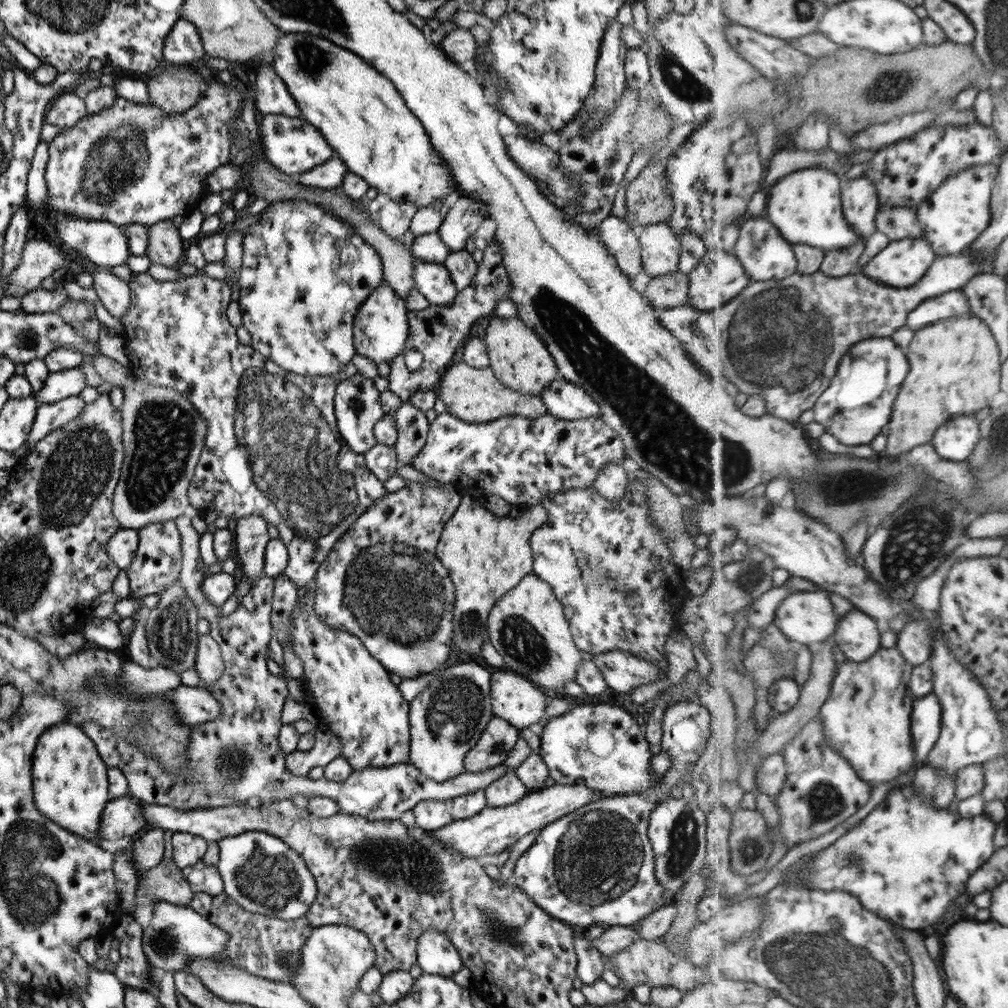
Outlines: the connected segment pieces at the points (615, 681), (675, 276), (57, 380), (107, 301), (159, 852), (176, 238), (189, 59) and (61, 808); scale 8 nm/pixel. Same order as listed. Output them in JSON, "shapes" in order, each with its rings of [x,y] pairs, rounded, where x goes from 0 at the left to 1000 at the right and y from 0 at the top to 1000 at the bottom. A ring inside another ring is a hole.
{"shapes":[[[[617,645],[587,651],[591,663],[597,666],[603,682],[611,687],[625,688],[629,683],[656,673],[656,666],[639,653],[629,653]]],[[[671,268],[646,276],[641,283],[641,294],[647,303],[664,307],[683,302],[683,287],[684,274]]],[[[79,364],[49,370],[44,383],[32,393],[39,401],[61,398],[63,395],[79,393],[85,385],[85,374]]],[[[99,265],[92,270],[92,284],[99,300],[115,315],[125,312],[129,304],[127,280],[115,275],[109,265]]],[[[153,820],[132,835],[132,853],[137,862],[146,865],[162,853],[163,824],[165,823]]],[[[171,217],[154,220],[146,227],[147,236],[149,236],[147,257],[151,261],[161,262],[161,264],[170,266],[177,264],[177,260],[181,256],[183,240]]],[[[177,19],[165,37],[163,60],[175,64],[197,64],[203,53],[196,29],[188,20]]],[[[63,716],[40,730],[32,751],[32,778],[35,799],[44,810],[89,835],[101,832],[98,831],[100,808],[111,793],[106,760],[81,722]]]]}

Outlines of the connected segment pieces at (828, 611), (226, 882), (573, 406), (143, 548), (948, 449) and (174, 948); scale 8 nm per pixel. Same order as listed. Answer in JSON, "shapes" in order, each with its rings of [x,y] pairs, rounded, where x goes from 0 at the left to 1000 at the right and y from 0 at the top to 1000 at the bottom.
{"shapes":[[[[819,585],[792,586],[786,589],[772,604],[770,620],[786,636],[794,640],[808,640],[827,633],[832,625],[835,613],[829,608],[827,597]]],[[[246,824],[219,831],[216,836],[217,855],[215,863],[221,873],[221,884],[245,904],[268,911],[290,913],[307,905],[314,890],[314,875],[306,864],[303,853],[281,833],[260,824]]],[[[552,375],[536,391],[544,411],[560,417],[595,414],[593,400],[576,384],[560,375]]],[[[174,515],[151,518],[141,522],[138,527],[138,541],[133,556],[124,566],[128,573],[129,592],[143,594],[147,589],[161,589],[167,581],[173,581],[182,561],[180,532]]],[[[950,413],[931,427],[925,439],[938,456],[960,457],[974,437],[972,419],[968,413]]],[[[165,894],[153,895],[150,913],[142,921],[141,938],[146,952],[154,960],[160,971],[165,964],[184,962],[186,954],[191,948],[212,950],[221,947],[227,928],[210,917],[205,911],[198,909],[189,899],[177,899]]]]}

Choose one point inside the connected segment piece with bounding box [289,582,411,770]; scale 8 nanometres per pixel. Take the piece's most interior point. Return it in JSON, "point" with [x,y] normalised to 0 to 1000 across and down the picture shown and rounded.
{"point":[353,695]}

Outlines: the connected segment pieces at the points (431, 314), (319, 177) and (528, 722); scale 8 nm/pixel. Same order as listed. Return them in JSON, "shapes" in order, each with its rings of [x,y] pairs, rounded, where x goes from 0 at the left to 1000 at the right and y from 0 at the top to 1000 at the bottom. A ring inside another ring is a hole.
{"shapes":[[[[482,217],[473,226],[472,233],[482,237],[484,244],[468,280],[450,295],[448,301],[426,302],[421,308],[405,309],[406,330],[402,346],[387,359],[387,370],[384,374],[386,387],[393,390],[400,399],[405,399],[413,389],[428,388],[432,381],[437,380],[443,365],[450,360],[448,355],[452,352],[452,347],[458,345],[466,335],[470,321],[476,315],[491,310],[491,304],[503,296],[507,287],[507,276],[498,256],[498,248],[494,240],[490,240],[492,225],[490,219]],[[405,347],[413,347],[419,351],[419,360],[414,367],[407,368],[401,358]]],[[[337,156],[328,157],[318,164],[294,175],[294,180],[313,188],[331,188],[337,186],[341,175],[346,171],[341,160]]],[[[503,664],[488,667],[486,692],[489,710],[502,714],[514,724],[534,719],[548,690],[554,691]]]]}

